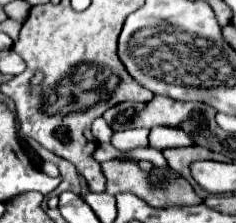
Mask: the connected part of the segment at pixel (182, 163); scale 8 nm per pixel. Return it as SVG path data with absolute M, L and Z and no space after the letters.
M191 147L165 149L165 151L163 151L163 157L167 159L167 165L169 165L175 173L179 173L181 177L185 177L185 179L195 187L195 193L197 193L199 197L205 199L205 191L203 191L203 189L193 181L191 173L189 173L189 165L191 165L193 161L199 161L199 157L191 157Z

